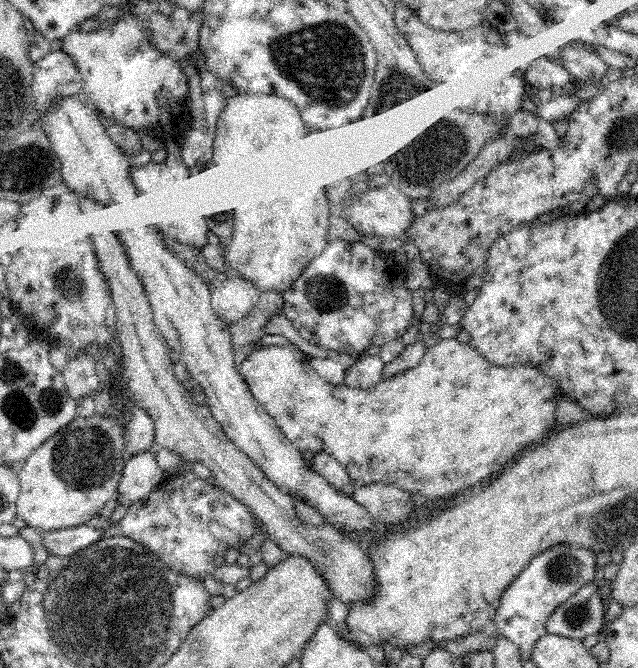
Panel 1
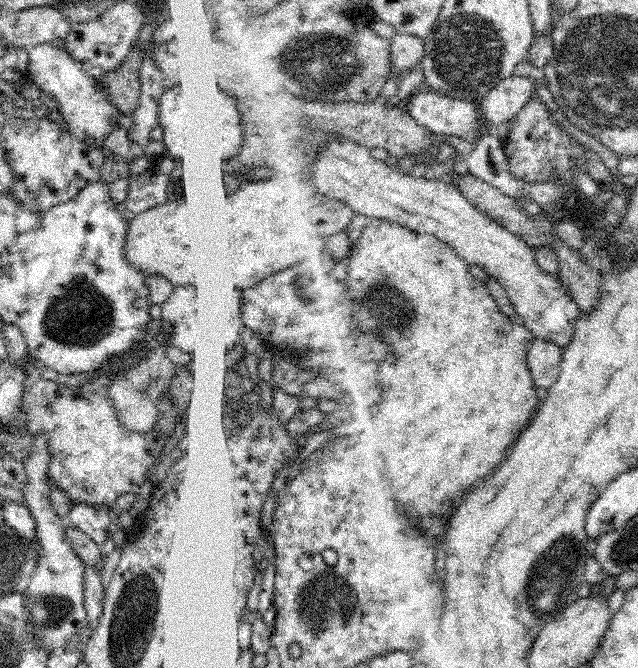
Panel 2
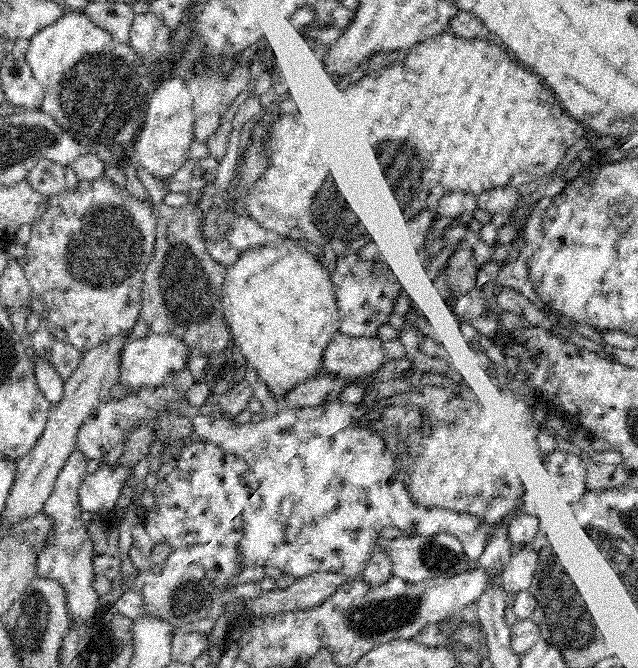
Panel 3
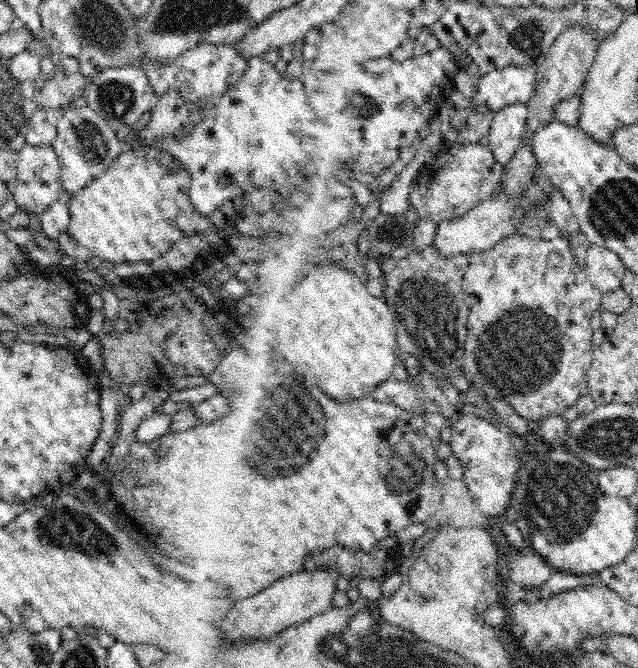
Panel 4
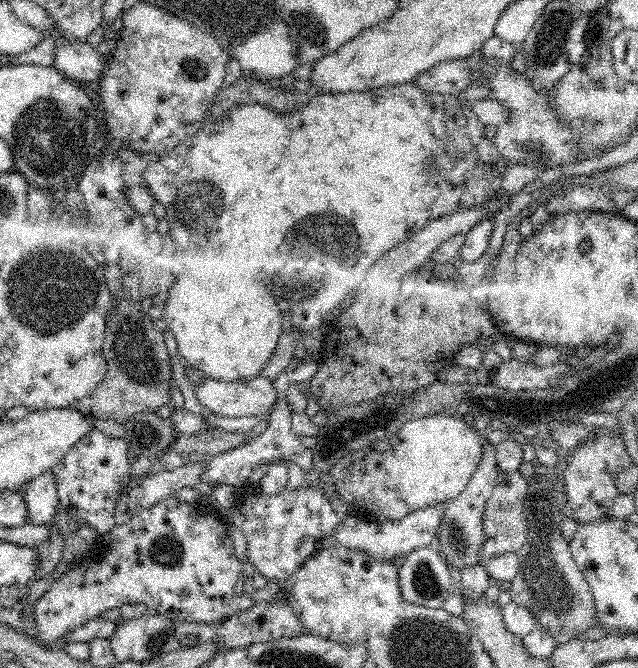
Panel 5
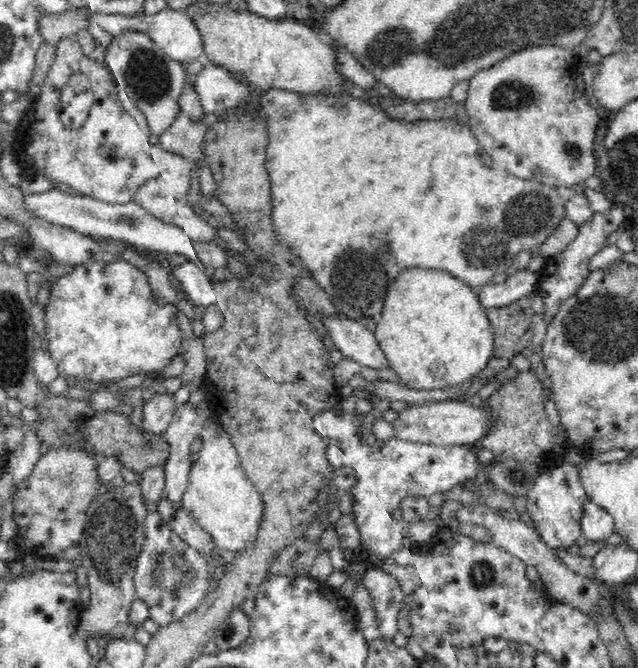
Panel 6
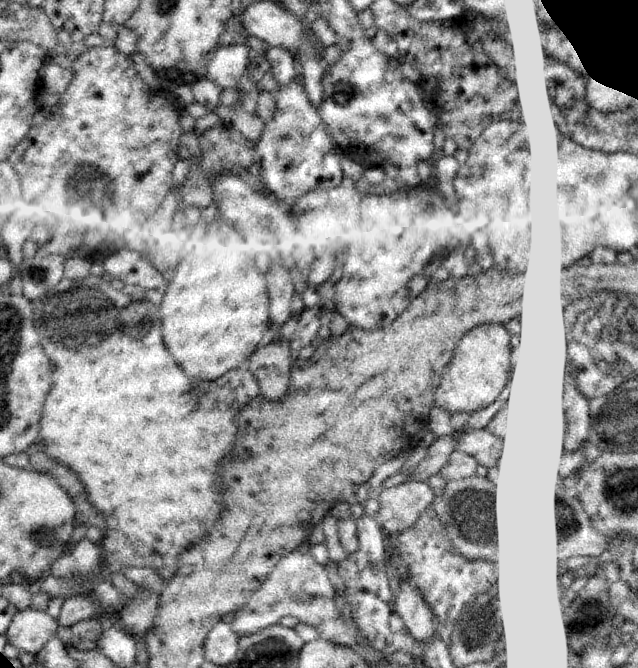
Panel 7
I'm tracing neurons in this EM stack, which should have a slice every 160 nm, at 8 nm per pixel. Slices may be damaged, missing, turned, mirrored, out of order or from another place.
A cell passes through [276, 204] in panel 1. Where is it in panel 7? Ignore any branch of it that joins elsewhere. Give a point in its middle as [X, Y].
[213, 311]

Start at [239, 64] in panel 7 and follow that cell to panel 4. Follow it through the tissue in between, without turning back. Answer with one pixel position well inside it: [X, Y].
[507, 130]

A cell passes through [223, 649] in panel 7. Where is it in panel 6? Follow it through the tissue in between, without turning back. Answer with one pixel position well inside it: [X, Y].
[219, 92]

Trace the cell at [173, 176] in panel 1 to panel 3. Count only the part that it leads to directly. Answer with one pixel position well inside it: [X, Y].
[153, 361]

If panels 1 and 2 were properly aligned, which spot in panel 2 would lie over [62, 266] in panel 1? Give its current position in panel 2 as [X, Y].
[283, 47]

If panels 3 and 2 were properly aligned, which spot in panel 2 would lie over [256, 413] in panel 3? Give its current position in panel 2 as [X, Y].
[131, 214]

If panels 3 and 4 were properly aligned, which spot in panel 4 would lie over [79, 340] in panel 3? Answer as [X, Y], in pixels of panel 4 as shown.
[528, 245]

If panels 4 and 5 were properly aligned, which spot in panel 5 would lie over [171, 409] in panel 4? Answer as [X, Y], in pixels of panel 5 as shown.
[430, 277]

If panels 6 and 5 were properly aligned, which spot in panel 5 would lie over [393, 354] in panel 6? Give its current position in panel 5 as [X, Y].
[262, 321]

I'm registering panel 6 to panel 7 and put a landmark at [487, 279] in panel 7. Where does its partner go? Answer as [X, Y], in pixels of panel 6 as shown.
[276, 551]

